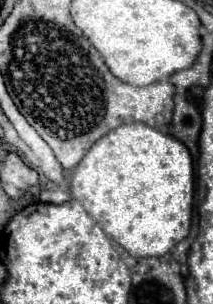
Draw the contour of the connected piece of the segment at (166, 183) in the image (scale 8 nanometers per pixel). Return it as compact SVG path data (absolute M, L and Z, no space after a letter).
M145 123L119 125L103 135L75 167L69 181L69 193L81 201L103 231L125 247L133 257L157 257L169 253L189 235L194 199L193 161L187 147L171 135L159 133Z

